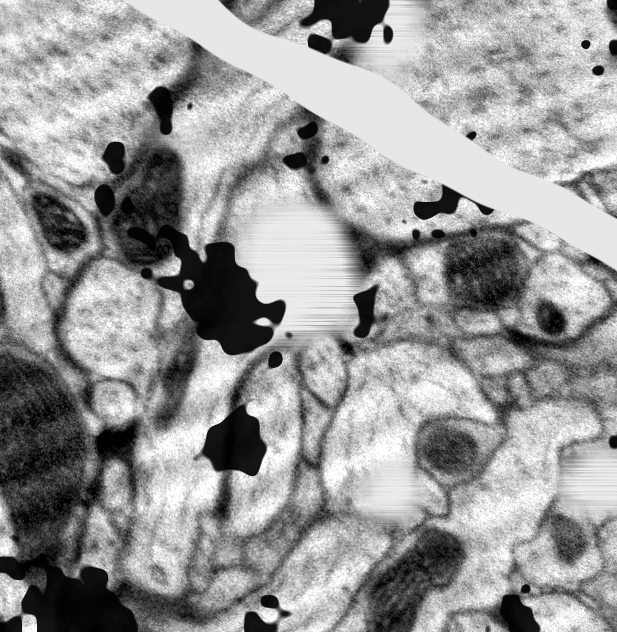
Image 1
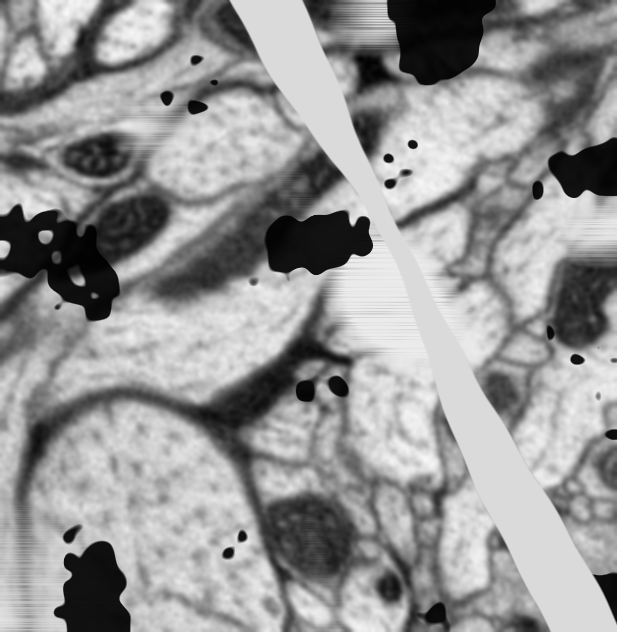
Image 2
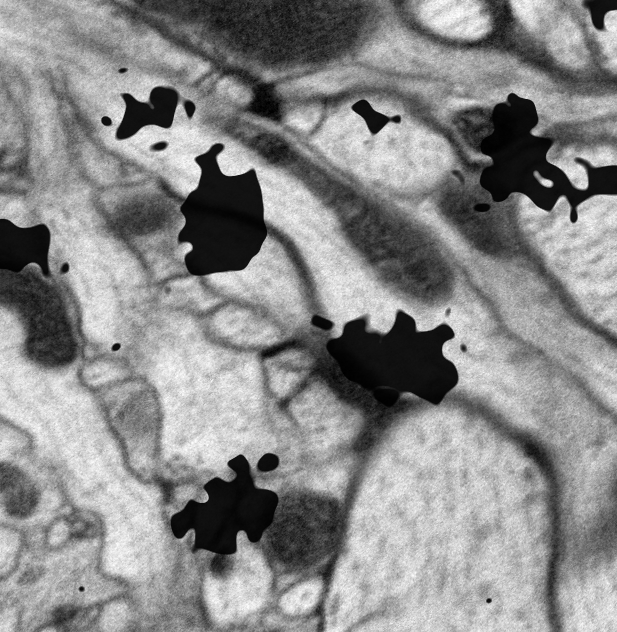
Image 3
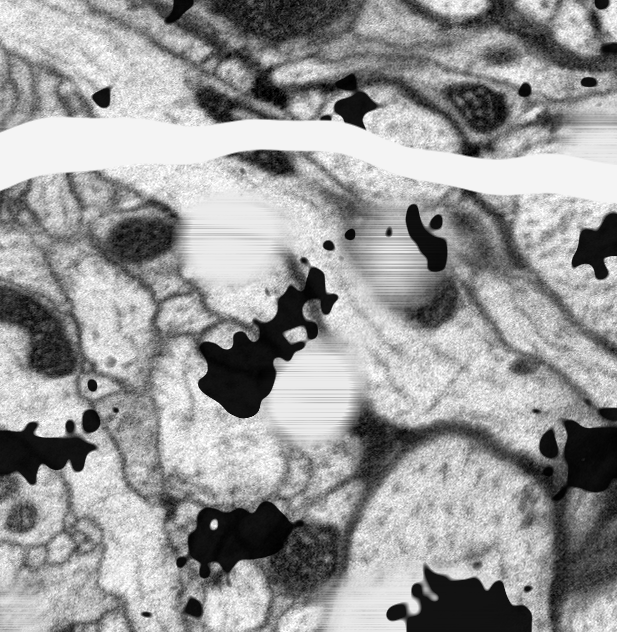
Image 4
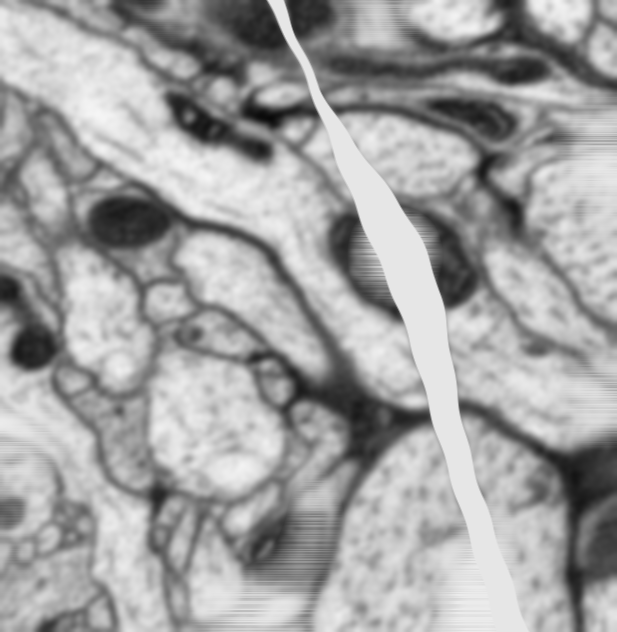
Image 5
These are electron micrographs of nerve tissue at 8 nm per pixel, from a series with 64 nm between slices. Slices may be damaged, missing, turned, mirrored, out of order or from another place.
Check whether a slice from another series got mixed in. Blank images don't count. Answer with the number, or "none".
none

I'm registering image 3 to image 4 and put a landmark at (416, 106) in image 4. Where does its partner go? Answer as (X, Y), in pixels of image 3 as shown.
(416, 126)

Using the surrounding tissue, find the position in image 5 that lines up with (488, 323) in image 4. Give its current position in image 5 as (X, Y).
(503, 303)

